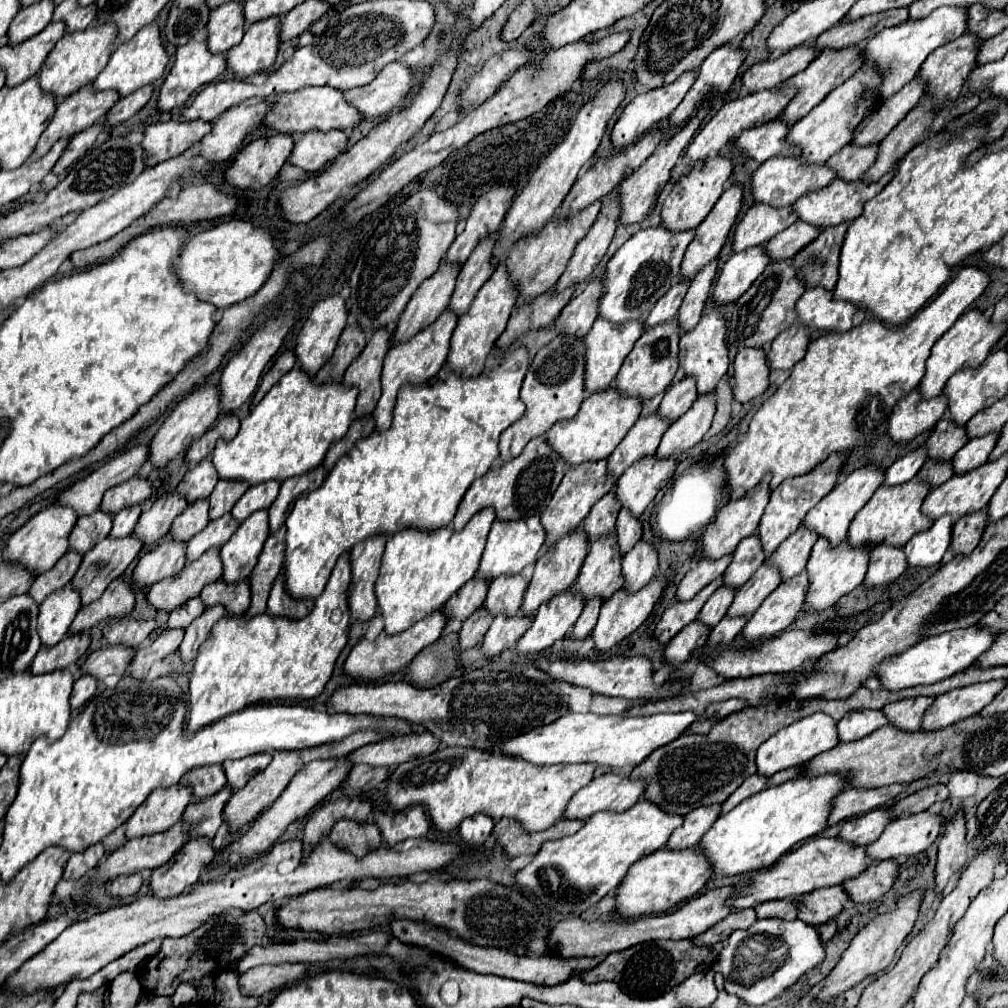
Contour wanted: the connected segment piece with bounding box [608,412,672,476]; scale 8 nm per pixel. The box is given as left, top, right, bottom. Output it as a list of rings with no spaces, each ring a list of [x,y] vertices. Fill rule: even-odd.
[[[652,412],[648,416],[640,416],[636,420],[636,424],[628,430],[624,440],[610,454],[608,470],[614,476],[622,476],[622,472],[636,460],[656,454],[656,448],[662,440],[664,432],[670,428],[670,424],[672,424],[672,420],[660,420],[660,416],[656,416],[656,412]]]

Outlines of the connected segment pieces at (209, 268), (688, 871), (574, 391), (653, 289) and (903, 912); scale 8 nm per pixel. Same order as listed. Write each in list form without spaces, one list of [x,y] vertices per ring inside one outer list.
[[[228,220],[190,236],[180,250],[180,256],[174,260],[174,272],[184,292],[214,304],[216,308],[228,308],[260,290],[268,280],[276,258],[280,258],[280,254],[268,230],[256,228],[246,220]]]
[[[668,846],[660,848],[654,854],[648,854],[644,860],[632,864],[628,876],[620,884],[616,894],[616,910],[624,918],[638,918],[648,914],[662,914],[682,900],[694,896],[712,876],[712,864],[704,856],[700,846],[672,850]]]
[[[558,334],[544,348],[540,348],[522,382],[520,398],[526,404],[526,412],[500,436],[502,462],[516,458],[532,438],[546,434],[558,420],[574,418],[576,412],[580,410],[580,404],[586,398],[584,396],[584,338],[572,340],[572,336],[566,338]]]
[[[664,226],[636,232],[622,248],[618,248],[618,252],[606,264],[606,290],[600,298],[600,316],[616,324],[648,316],[656,300],[664,296],[664,292],[668,292],[668,288],[674,284],[674,278],[680,276],[680,262],[692,238],[694,230],[668,232],[668,228]]]
[[[918,888],[918,890],[902,896],[902,898],[894,904],[892,912],[884,912],[884,914],[876,916],[874,920],[870,920],[870,922],[856,934],[856,938],[850,942],[848,950],[842,954],[840,962],[836,964],[836,968],[826,976],[824,988],[822,988],[822,992],[818,994],[818,998],[820,998],[820,1000],[836,998],[836,996],[840,996],[844,990],[848,990],[848,988],[852,988],[854,984],[858,984],[858,982],[862,982],[864,978],[868,978],[870,974],[876,974],[876,972],[884,970],[884,968],[892,962],[892,958],[894,958],[896,950],[900,948],[902,940],[910,934],[910,930],[912,930],[912,926],[914,926],[914,922],[916,922],[916,918],[918,918],[918,908],[920,908],[922,898],[924,898],[924,888]]]

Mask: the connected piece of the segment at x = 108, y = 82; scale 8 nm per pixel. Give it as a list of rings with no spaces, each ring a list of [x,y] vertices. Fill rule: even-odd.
[[[156,22],[144,26],[132,40],[120,44],[114,54],[110,56],[110,62],[106,64],[106,68],[98,74],[98,78],[94,80],[94,88],[96,90],[118,90],[120,96],[128,96],[132,94],[134,90],[138,90],[140,86],[146,86],[146,84],[152,84],[154,80],[158,80],[166,66],[168,66],[168,52],[164,48],[164,42],[160,38],[160,28]]]

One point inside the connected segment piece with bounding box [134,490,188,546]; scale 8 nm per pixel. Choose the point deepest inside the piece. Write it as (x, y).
(155, 521)

